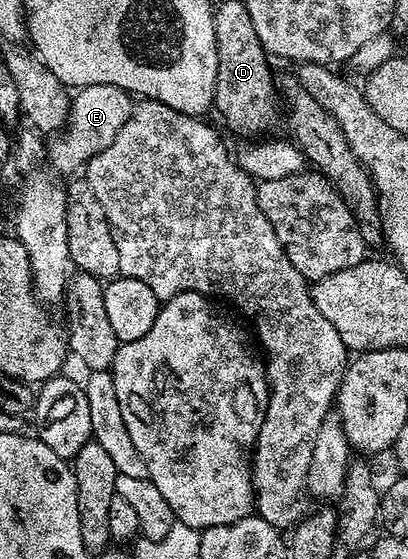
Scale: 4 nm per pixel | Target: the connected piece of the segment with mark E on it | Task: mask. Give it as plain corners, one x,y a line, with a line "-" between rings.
91,84
79,89
71,97
64,127
47,141
46,160
52,163
51,171
56,174
72,172
79,164
81,167
89,158
106,150
106,146
114,142
118,130
128,124
133,107
133,97
118,86

